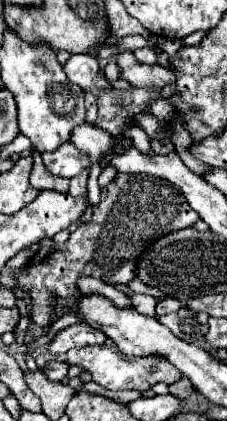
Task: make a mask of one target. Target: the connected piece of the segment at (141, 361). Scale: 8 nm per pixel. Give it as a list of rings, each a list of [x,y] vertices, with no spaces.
[[[113,344],[105,346],[85,346],[85,348],[73,348],[67,352],[67,362],[75,366],[83,366],[91,372],[93,382],[107,390],[141,390],[147,392],[153,384],[175,384],[181,380],[181,374],[169,366],[163,358],[125,358]]]

